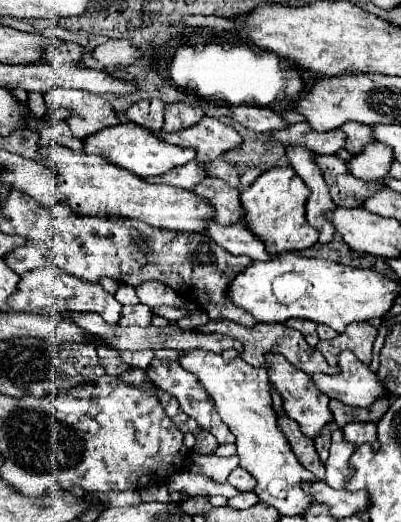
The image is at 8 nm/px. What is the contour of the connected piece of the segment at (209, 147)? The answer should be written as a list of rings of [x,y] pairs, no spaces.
[[[205,116],[199,124],[187,128],[187,130],[173,132],[173,134],[157,132],[157,136],[169,144],[193,148],[197,152],[197,160],[205,162],[205,164],[213,162],[217,156],[221,156],[229,150],[239,148],[243,142],[233,126],[227,126],[211,116]]]

